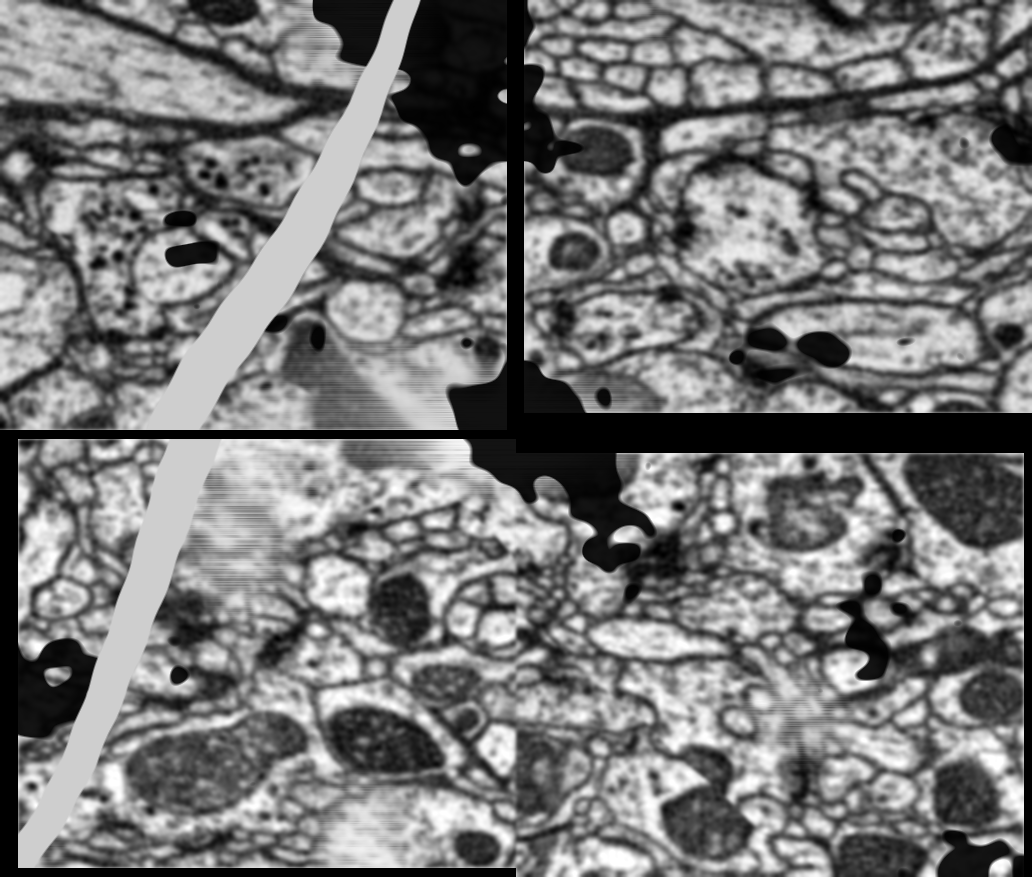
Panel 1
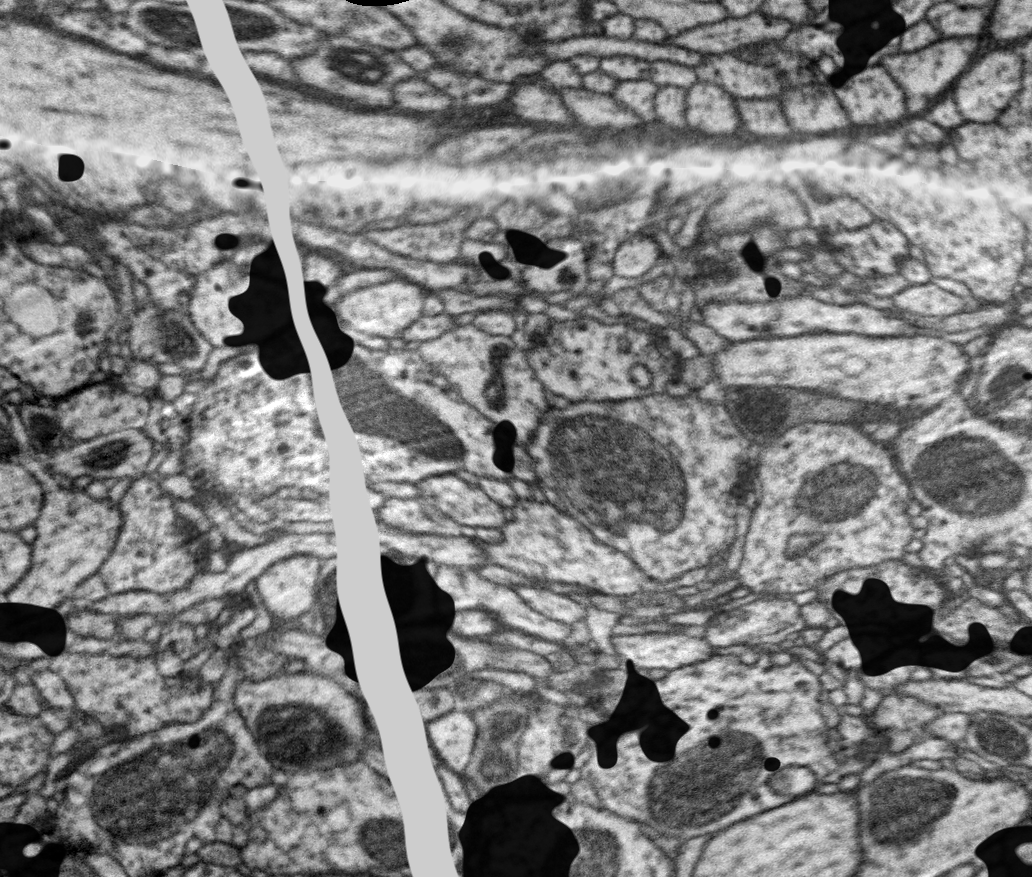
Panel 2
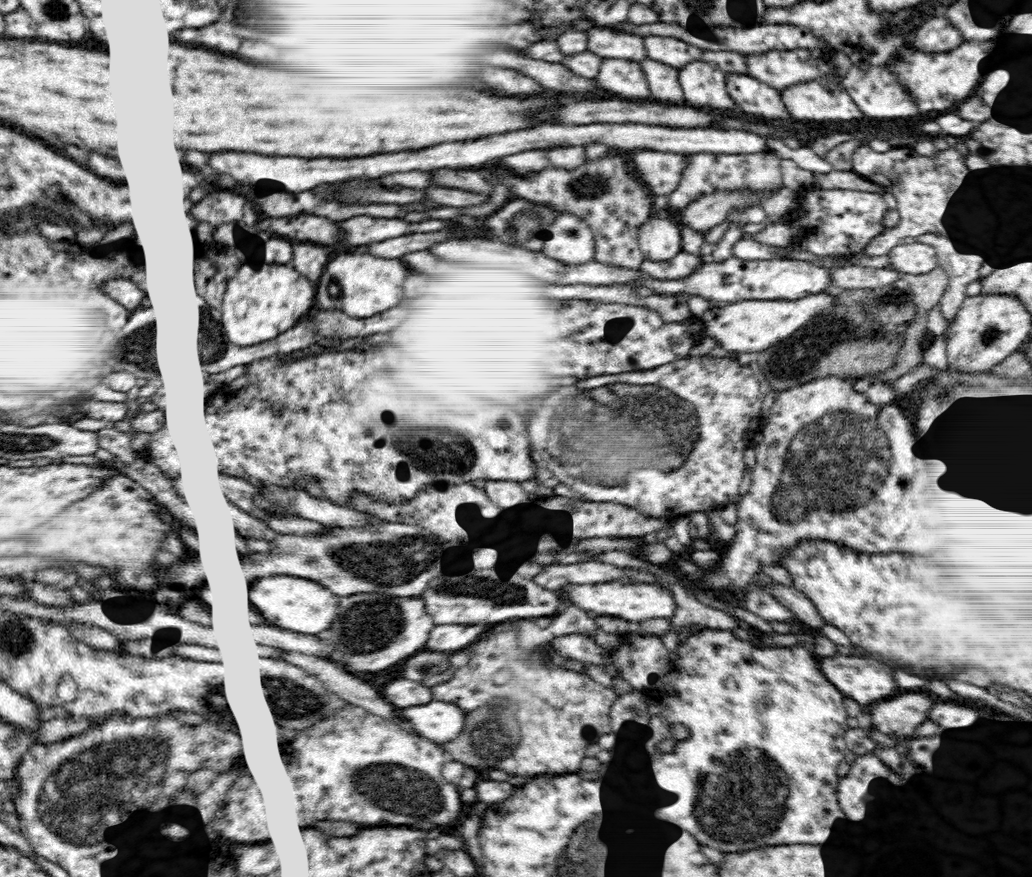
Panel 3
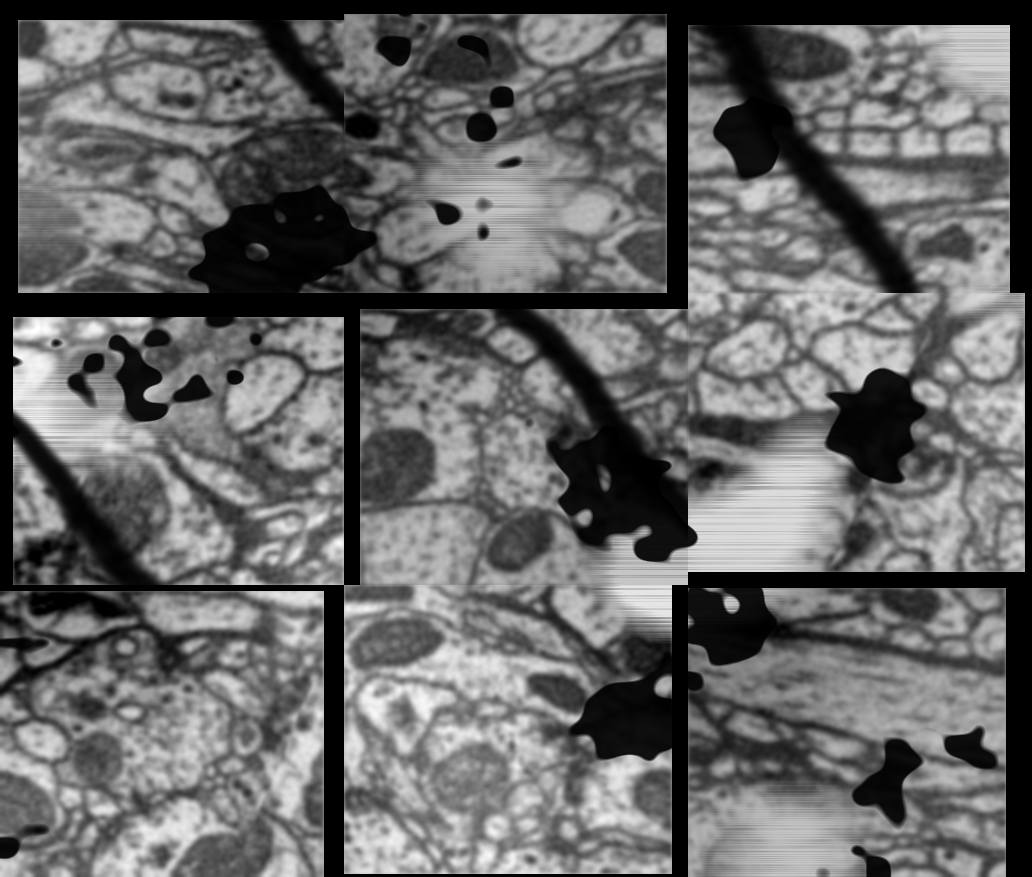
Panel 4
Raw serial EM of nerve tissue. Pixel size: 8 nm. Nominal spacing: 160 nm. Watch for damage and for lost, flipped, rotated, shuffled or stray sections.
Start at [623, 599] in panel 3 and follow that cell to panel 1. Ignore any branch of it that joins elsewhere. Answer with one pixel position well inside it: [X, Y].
[631, 639]

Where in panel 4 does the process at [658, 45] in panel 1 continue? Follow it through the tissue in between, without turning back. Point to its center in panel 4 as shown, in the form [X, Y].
[950, 109]

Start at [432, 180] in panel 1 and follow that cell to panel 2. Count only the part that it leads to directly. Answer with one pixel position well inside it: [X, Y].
[444, 242]

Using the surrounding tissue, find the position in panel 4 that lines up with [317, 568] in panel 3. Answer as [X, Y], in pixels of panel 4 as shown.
[623, 268]

